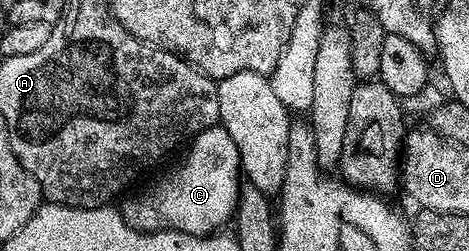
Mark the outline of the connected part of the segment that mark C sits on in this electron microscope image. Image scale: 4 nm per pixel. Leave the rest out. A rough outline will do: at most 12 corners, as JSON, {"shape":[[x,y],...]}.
{"shape":[[221,125],[120,207],[138,231],[215,234],[235,218],[236,141]]}

